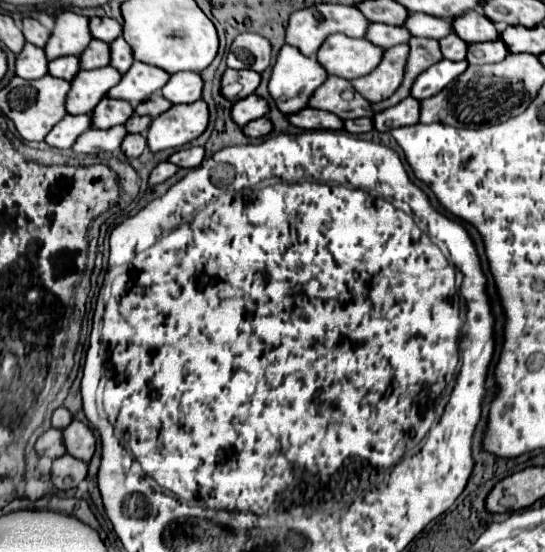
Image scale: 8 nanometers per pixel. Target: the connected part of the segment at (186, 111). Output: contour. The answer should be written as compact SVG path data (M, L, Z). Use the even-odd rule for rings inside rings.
M204 100L192 104L174 104L168 112L152 120L146 140L152 152L180 148L198 138L208 126L210 114Z

